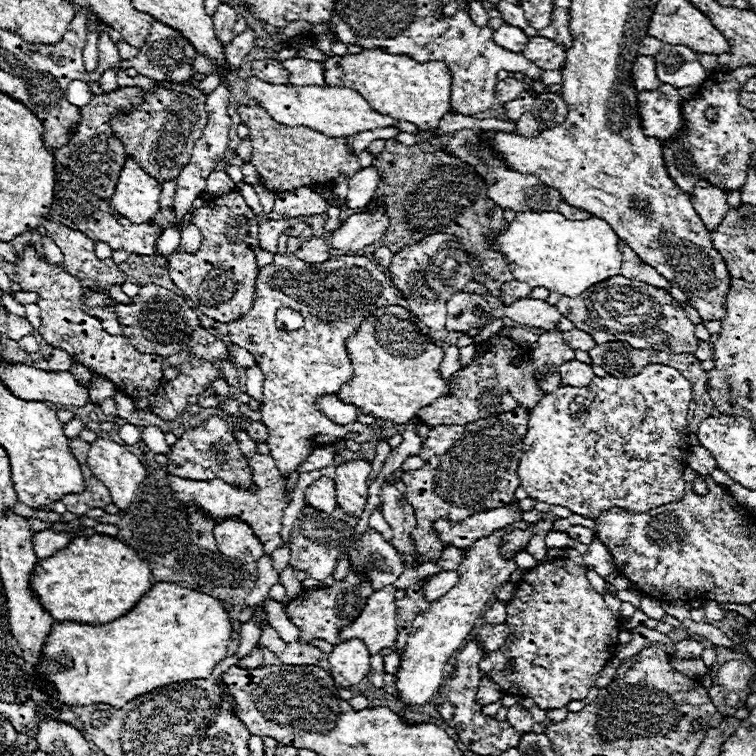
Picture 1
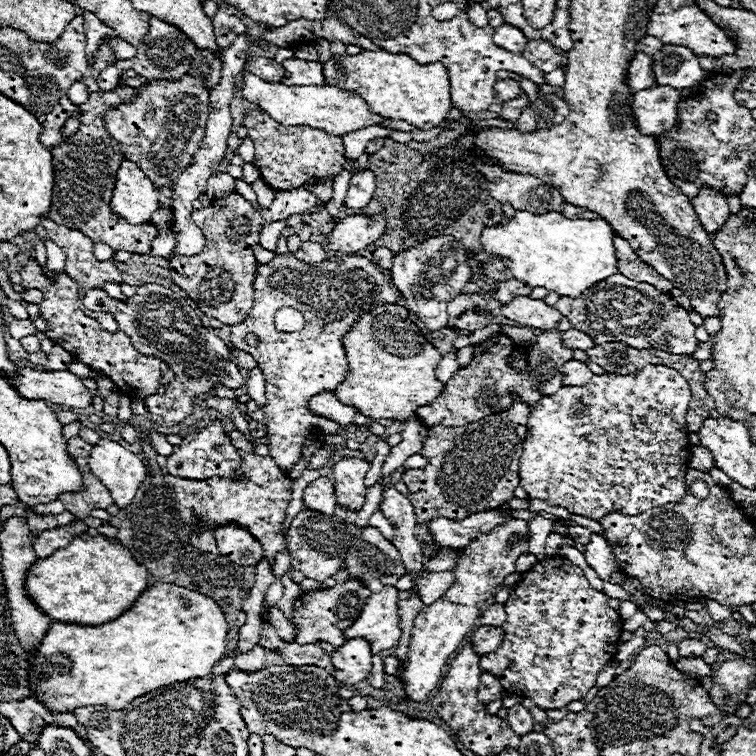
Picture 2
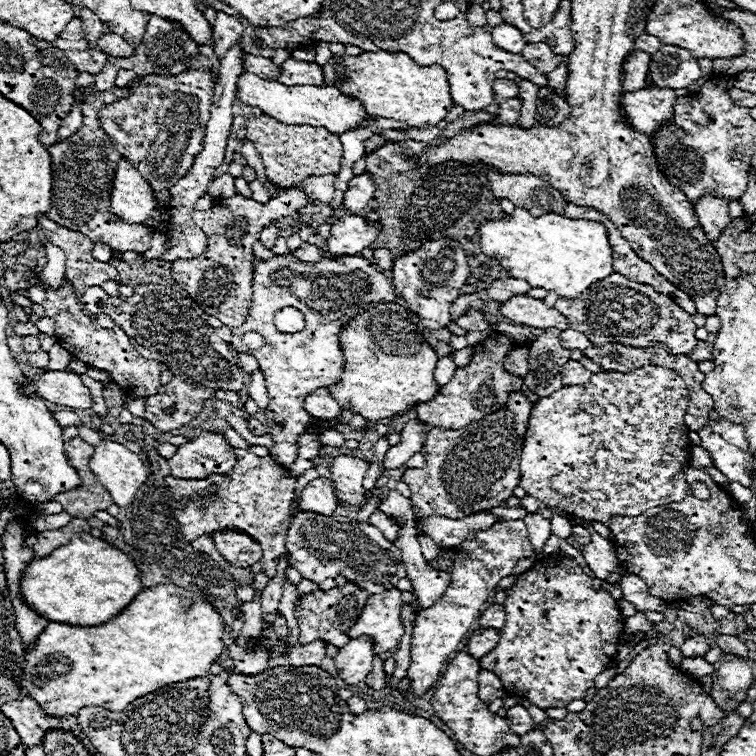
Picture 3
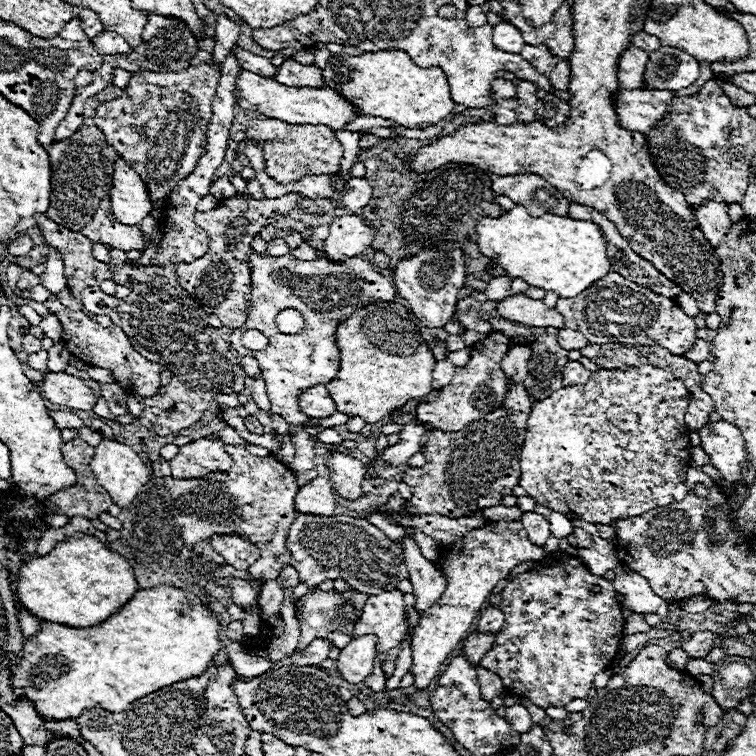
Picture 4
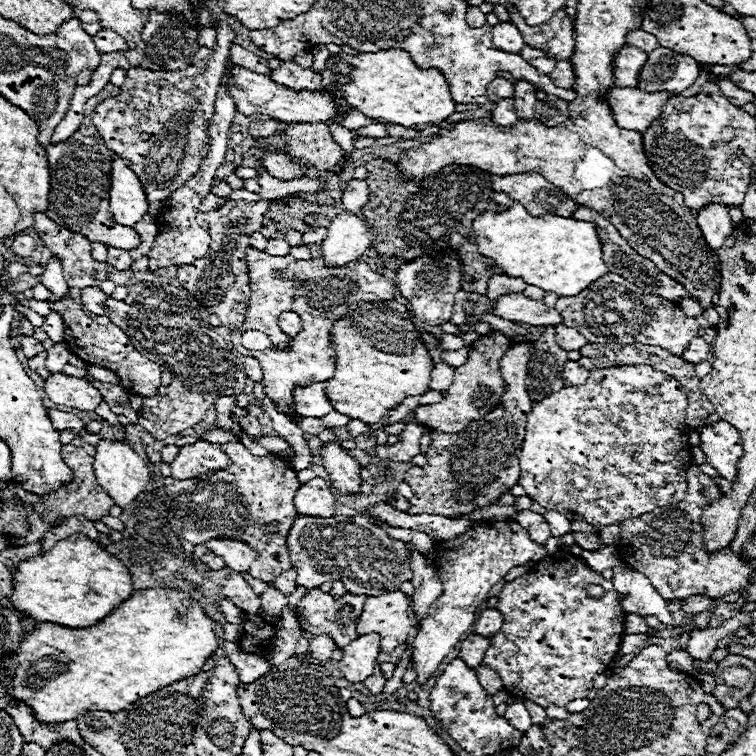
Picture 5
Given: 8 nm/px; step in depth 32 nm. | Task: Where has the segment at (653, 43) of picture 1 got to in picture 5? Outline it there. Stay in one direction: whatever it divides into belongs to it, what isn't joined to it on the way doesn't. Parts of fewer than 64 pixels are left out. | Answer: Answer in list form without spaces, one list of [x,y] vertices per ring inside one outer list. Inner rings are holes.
[[[632,30],[632,32],[628,32],[626,34],[626,42],[630,46],[636,46],[636,48],[644,50],[644,52],[652,52],[652,50],[656,50],[660,46],[658,40],[652,34],[644,32],[644,30]]]

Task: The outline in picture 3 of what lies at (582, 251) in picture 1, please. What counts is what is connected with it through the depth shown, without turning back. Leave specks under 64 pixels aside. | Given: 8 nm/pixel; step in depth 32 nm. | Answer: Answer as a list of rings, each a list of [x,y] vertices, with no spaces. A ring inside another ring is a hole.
[[[514,208],[514,212],[504,216],[502,220],[494,220],[494,222],[484,220],[480,224],[478,234],[480,234],[482,252],[490,258],[496,258],[510,272],[510,276],[526,280],[532,288],[554,290],[558,296],[576,298],[586,288],[590,288],[590,284],[606,278],[608,274],[614,272],[606,230],[602,224],[592,222],[592,220],[572,220],[572,218],[554,214],[554,212],[534,218],[524,208]]]

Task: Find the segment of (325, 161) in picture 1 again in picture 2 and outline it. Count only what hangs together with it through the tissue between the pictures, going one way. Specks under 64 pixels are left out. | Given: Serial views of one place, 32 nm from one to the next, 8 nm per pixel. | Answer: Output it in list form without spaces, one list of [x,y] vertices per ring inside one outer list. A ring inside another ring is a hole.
[[[252,110],[244,116],[244,126],[248,128],[248,138],[256,148],[256,164],[262,170],[264,182],[276,190],[300,188],[310,178],[338,176],[342,168],[356,172],[356,162],[346,162],[344,144],[340,136],[330,136],[324,130],[310,126],[282,126],[274,122],[262,110]]]

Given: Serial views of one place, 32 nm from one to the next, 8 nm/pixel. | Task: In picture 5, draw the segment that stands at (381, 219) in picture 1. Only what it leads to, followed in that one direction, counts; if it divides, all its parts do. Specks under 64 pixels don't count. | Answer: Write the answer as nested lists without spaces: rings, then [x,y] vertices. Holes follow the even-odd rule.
[[[340,214],[332,218],[328,226],[328,236],[322,240],[322,260],[326,266],[346,266],[348,262],[358,260],[372,244],[372,234],[364,226],[364,220],[354,214]]]

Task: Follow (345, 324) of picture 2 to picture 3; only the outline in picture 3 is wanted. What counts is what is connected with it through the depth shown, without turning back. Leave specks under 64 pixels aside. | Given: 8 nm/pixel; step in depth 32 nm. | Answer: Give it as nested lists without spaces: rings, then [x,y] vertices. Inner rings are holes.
[[[290,252],[284,256],[272,256],[268,260],[254,258],[254,290],[252,290],[252,306],[248,310],[248,318],[240,328],[232,328],[232,348],[244,354],[250,354],[258,360],[260,370],[266,380],[270,404],[266,408],[268,422],[282,422],[284,430],[272,424],[270,436],[274,440],[274,448],[270,456],[278,460],[282,466],[290,468],[290,464],[298,456],[298,434],[306,432],[314,418],[304,414],[302,402],[310,390],[318,386],[332,386],[340,380],[344,368],[344,356],[338,344],[338,334],[342,326],[358,314],[358,310],[366,310],[376,306],[378,302],[396,302],[398,292],[390,280],[376,270],[376,266],[362,258],[322,258],[320,262],[302,262],[294,258]],[[292,306],[300,310],[306,318],[306,328],[296,334],[282,334],[274,326],[274,316],[278,310]],[[258,332],[266,338],[266,346],[260,350],[250,350],[242,344],[242,334]]]

